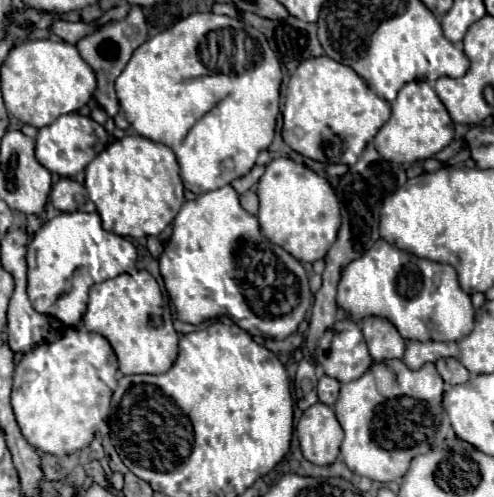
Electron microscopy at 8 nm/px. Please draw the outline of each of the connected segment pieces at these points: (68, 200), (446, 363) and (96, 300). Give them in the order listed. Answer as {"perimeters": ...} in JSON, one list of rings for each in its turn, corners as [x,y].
{"perimeters":[[[[62,177],[52,187],[50,199],[58,211],[86,211],[86,213],[94,211],[94,205],[92,205],[92,201],[88,201],[88,193],[86,193],[84,185],[80,185],[74,179]]],[[[440,359],[436,361],[436,369],[448,385],[458,385],[468,381],[468,369],[458,359]]],[[[144,269],[134,275],[122,273],[114,279],[92,285],[84,327],[86,331],[108,339],[124,375],[166,373],[176,359],[178,333],[174,331],[170,309],[164,303],[156,279]]]]}

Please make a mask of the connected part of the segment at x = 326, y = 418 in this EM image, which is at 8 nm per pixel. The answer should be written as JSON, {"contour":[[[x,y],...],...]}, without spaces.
{"contour":[[[324,403],[308,407],[296,425],[302,455],[314,465],[330,465],[336,461],[344,431],[332,411]]]}

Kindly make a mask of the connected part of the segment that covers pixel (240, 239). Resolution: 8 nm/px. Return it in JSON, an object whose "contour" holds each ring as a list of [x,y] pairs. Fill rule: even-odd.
{"contour":[[[230,185],[184,203],[174,219],[174,233],[160,257],[160,273],[164,277],[166,291],[176,307],[176,317],[192,325],[227,316],[252,336],[286,339],[298,329],[308,307],[312,305],[308,275],[302,263],[278,245],[272,245],[260,233],[258,219],[240,209],[238,193]],[[234,283],[240,285],[240,293]]]}

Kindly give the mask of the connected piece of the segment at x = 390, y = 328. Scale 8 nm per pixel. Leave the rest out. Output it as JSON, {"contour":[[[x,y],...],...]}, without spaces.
{"contour":[[[366,317],[362,321],[362,331],[364,331],[366,343],[374,361],[402,359],[406,341],[388,319]]]}

